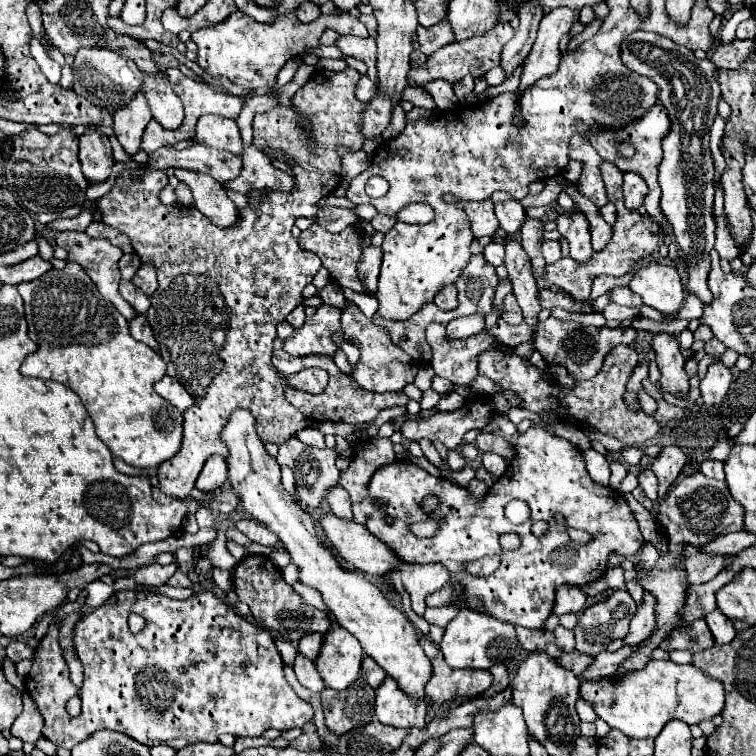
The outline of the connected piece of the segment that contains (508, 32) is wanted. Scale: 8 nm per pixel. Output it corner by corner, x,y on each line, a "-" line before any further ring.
497,24
495,28
491,28
491,32
487,32
483,36
469,38
469,40
463,40
463,42
451,42
451,44
443,46
441,50
437,50
435,54
431,54
423,66
411,68
409,76
407,76
407,82
409,84
415,82
417,86
425,86
427,82
437,79
447,80
447,82
455,84
457,80
461,80
467,74
471,74
475,78
481,78
481,76
485,76
487,70
491,70
493,66
499,66
501,50
511,40
513,34
515,34
515,30
513,30
511,24

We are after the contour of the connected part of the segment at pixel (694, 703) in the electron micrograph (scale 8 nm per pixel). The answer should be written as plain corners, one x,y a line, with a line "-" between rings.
651,660
645,670
631,672
621,680
583,682
581,696
589,700
599,718
629,738
657,738
669,720
699,724
721,714
725,708
723,684
695,668
693,664
675,664
671,660

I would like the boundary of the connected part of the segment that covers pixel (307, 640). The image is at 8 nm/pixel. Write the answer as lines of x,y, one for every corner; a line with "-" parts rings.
315,632
315,634
307,634
301,638
299,642
299,652
305,654
309,660
317,660
319,652
321,652
321,644
323,644
323,634

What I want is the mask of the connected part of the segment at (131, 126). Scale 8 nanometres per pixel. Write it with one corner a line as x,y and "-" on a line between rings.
141,92
133,98
131,104
113,114
115,136
129,156
141,152
141,136
151,118
151,110
147,108
147,100

